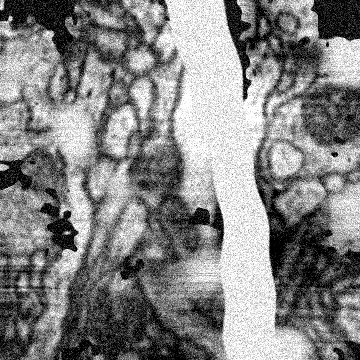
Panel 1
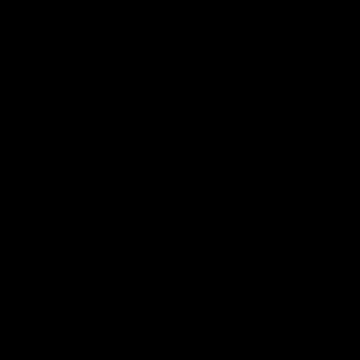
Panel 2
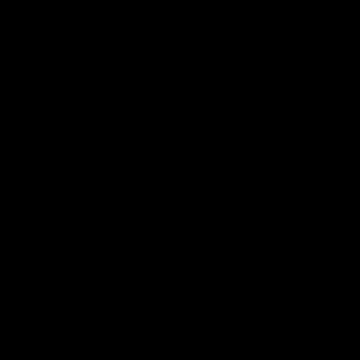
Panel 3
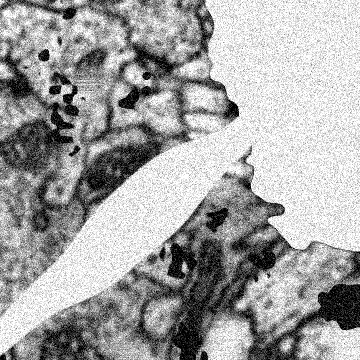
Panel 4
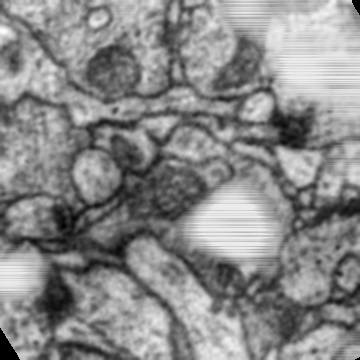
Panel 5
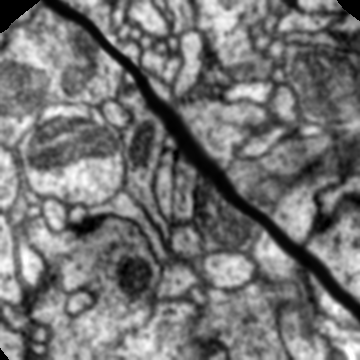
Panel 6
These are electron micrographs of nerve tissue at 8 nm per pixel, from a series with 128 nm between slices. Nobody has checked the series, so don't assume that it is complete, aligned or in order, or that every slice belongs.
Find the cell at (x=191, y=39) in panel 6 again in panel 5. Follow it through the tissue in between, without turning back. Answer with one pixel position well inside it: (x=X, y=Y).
(x=252, y=151)

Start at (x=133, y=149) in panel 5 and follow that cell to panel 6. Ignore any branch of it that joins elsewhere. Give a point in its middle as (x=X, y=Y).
(x=177, y=281)

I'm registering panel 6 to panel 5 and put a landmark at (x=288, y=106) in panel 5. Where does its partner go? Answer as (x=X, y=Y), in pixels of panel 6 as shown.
(x=125, y=95)

